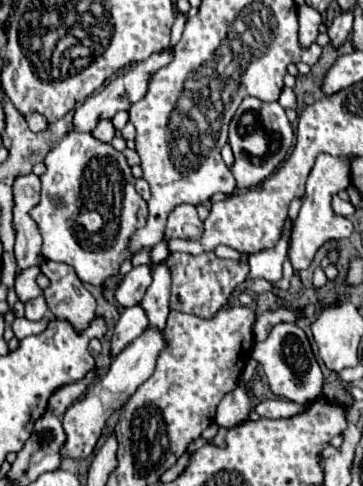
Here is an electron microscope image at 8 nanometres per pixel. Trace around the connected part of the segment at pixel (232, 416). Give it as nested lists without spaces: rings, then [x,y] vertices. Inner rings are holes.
[[[238,384],[238,388],[234,392],[230,392],[222,398],[214,420],[218,426],[232,428],[232,426],[238,426],[240,422],[244,422],[248,418],[248,412],[250,412],[248,390],[242,384]]]

